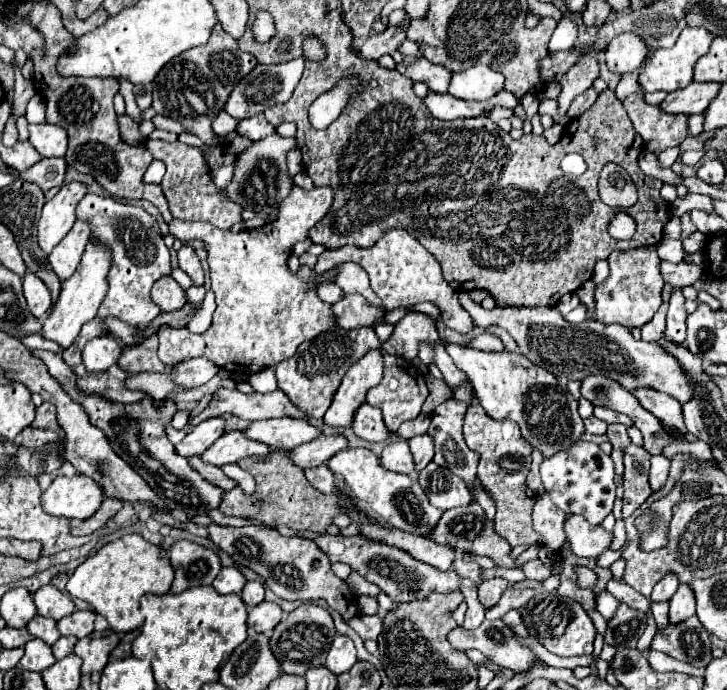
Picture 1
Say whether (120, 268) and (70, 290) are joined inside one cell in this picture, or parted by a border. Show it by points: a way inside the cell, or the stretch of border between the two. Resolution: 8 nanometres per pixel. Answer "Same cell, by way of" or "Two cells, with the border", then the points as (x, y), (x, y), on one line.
Two cells, with the border (90, 240), (96, 244), (106, 246), (111, 258), (109, 272), (107, 273), (107, 294), (104, 296), (103, 301), (101, 301), (96, 316)

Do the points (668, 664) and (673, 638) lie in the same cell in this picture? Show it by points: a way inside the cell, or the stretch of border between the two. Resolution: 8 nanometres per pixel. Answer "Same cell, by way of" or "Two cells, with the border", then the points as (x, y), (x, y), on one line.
Two cells, with the border (651, 648), (663, 652), (665, 655), (669, 655), (669, 657), (672, 657), (673, 659), (678, 659), (679, 661), (688, 663), (693, 667), (706, 668)

